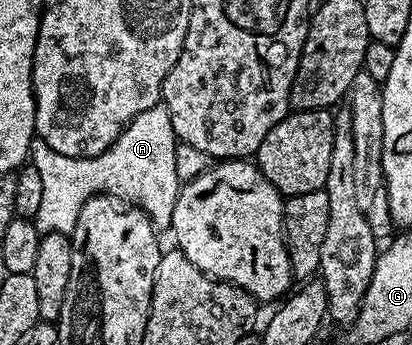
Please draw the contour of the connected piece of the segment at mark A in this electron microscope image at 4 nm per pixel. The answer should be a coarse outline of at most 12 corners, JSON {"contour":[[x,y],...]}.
{"contour":[[162,104],[109,150],[62,156],[33,137],[41,235],[71,236],[88,198],[172,225],[182,185]]}

